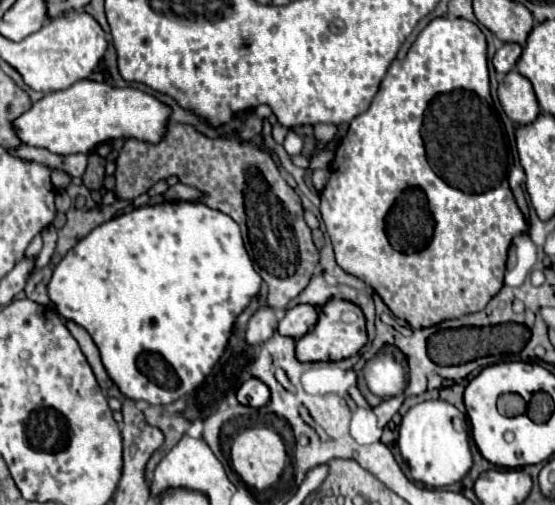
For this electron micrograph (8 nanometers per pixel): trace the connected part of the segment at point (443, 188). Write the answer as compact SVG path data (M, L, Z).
M439 16L431 20L413 46L409 48L407 56L401 62L393 62L379 86L377 96L373 98L367 112L355 116L349 124L349 130L341 144L337 146L331 162L331 178L321 192L321 216L331 236L337 264L365 280L375 292L383 298L387 308L397 316L407 320L413 328L435 326L449 318L459 318L469 312L479 312L487 306L487 302L501 290L503 286L503 272L507 260L507 248L511 244L511 236L527 230L527 222L519 212L515 198L507 184L507 146L505 146L505 132L493 108L493 100L489 94L489 70L487 70L487 44L483 32L465 18L455 16Z

